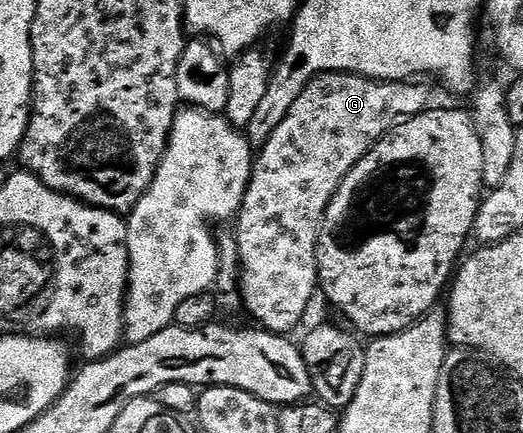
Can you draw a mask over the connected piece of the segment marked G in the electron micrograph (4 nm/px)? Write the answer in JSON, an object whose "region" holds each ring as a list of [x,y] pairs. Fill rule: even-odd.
{"region":[[[331,71],[323,73],[307,84],[306,88],[296,97],[292,109],[280,121],[280,125],[274,127],[272,137],[261,144],[254,161],[254,171],[250,174],[250,188],[246,191],[246,196],[242,201],[242,210],[236,219],[236,234],[239,247],[239,261],[242,267],[240,296],[242,303],[246,306],[246,311],[255,319],[259,328],[273,331],[276,335],[289,336],[290,331],[297,332],[299,323],[304,317],[304,311],[307,308],[308,301],[312,298],[314,290],[318,285],[318,234],[322,231],[322,222],[326,216],[328,205],[336,193],[336,189],[348,177],[348,173],[355,165],[365,157],[368,152],[376,146],[393,127],[402,122],[403,119],[410,119],[413,115],[419,115],[420,112],[427,110],[431,106],[430,91],[425,87],[422,81],[403,81],[400,83],[383,83],[381,79],[366,79],[363,75],[344,75],[341,71]]]}

